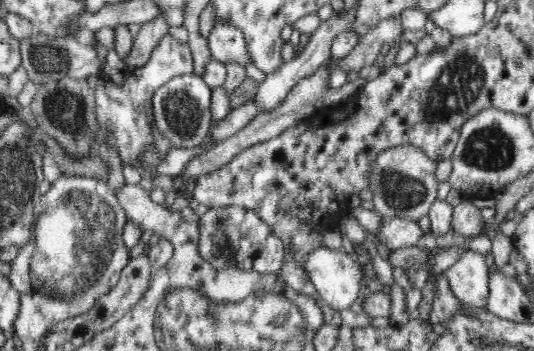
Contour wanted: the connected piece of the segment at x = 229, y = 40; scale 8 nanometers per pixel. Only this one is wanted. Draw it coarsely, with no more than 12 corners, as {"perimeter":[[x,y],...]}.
{"perimeter":[[216,20],[207,37],[211,57],[223,64],[252,62],[244,34]]}

